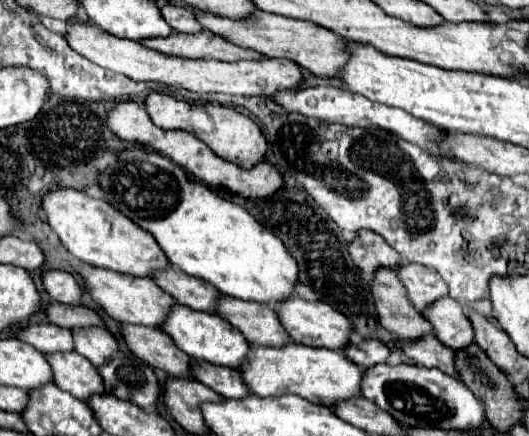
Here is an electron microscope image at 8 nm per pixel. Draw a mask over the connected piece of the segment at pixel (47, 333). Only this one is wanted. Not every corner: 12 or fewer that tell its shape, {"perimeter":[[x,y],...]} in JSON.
{"perimeter":[[29,324],[17,338],[43,354],[73,352],[73,334],[55,324]]}

